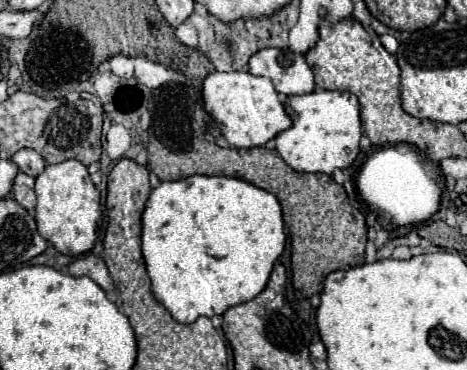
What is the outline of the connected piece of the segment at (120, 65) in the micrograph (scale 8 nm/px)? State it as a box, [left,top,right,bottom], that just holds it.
[109,54,133,78]

